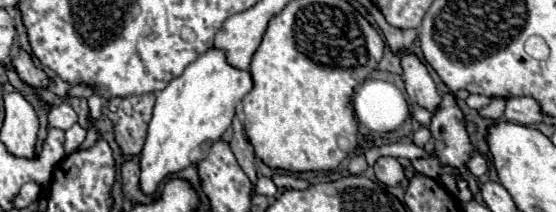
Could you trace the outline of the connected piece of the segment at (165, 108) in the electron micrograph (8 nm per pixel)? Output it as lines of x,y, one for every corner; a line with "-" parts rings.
210,49
204,55
200,55
194,63
190,63
184,73
176,79
172,79
168,83
168,87
164,91
158,93
156,97
156,105
154,105
154,113
152,119
148,123
148,133
146,133
146,141
144,147
140,151
140,189
146,195
154,195
158,185
164,181
164,177
178,173
194,163
198,163
200,159
206,157
208,149
212,147
214,141
218,141
222,137
222,133
230,127
232,117
236,113
236,103
252,89
252,77
248,71
240,71
234,69
226,63
226,57
222,51
218,49

